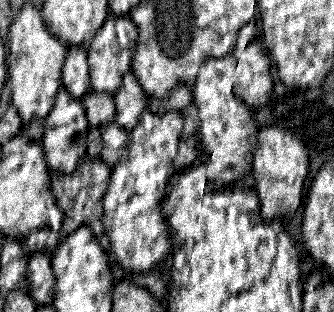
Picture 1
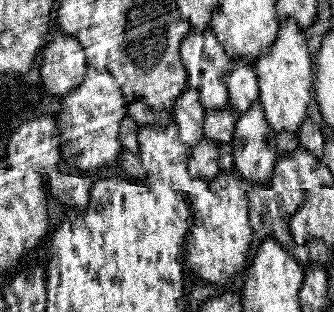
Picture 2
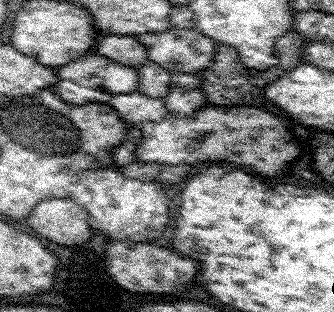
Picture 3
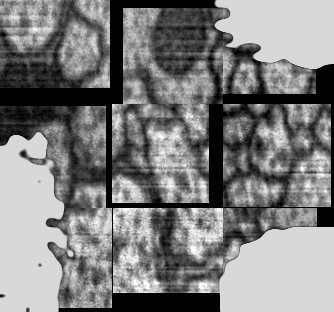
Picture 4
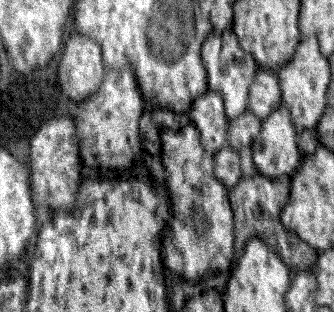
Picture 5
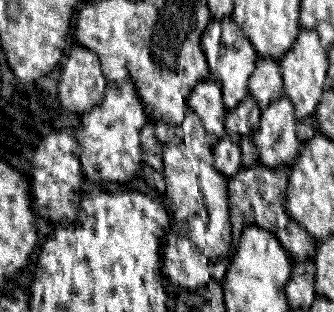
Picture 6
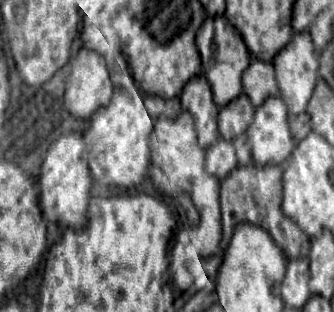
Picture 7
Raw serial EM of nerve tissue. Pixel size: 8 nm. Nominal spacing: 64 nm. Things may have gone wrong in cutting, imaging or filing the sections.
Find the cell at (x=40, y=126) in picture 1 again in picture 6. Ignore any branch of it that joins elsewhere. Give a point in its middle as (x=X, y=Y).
(x=307, y=130)

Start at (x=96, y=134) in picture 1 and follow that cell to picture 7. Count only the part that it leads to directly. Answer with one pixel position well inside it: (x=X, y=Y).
(x=243, y=150)

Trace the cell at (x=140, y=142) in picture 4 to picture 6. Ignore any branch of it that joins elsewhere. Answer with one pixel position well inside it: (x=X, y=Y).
(x=151, y=147)

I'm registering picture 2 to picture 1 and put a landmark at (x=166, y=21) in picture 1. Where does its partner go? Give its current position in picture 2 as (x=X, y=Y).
(x=152, y=34)

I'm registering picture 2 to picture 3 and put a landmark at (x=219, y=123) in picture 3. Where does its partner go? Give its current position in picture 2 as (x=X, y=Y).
(x=228, y=200)

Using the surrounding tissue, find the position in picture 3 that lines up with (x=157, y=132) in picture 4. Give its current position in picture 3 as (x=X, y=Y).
(x=149, y=148)

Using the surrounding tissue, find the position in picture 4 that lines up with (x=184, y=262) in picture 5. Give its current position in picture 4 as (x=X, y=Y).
(x=186, y=243)

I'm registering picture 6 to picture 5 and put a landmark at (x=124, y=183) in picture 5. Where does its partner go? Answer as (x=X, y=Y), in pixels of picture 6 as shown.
(x=125, y=195)

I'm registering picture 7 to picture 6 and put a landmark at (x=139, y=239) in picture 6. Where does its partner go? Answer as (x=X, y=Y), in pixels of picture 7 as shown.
(x=147, y=241)

